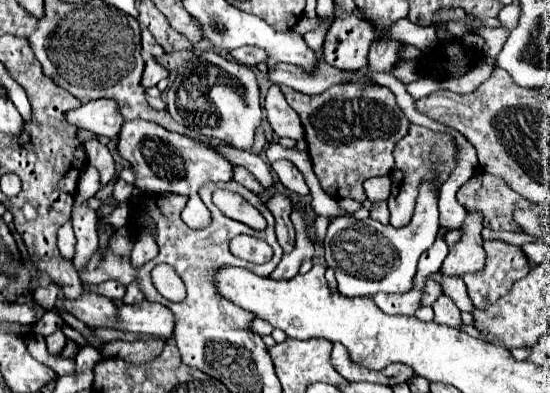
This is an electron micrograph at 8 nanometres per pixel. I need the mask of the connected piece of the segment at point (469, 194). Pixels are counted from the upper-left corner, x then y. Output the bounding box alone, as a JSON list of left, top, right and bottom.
[456,171,530,231]

